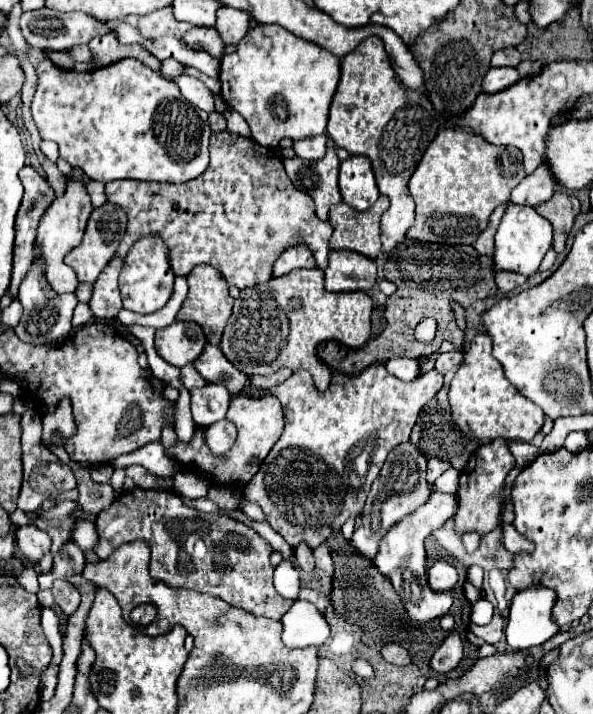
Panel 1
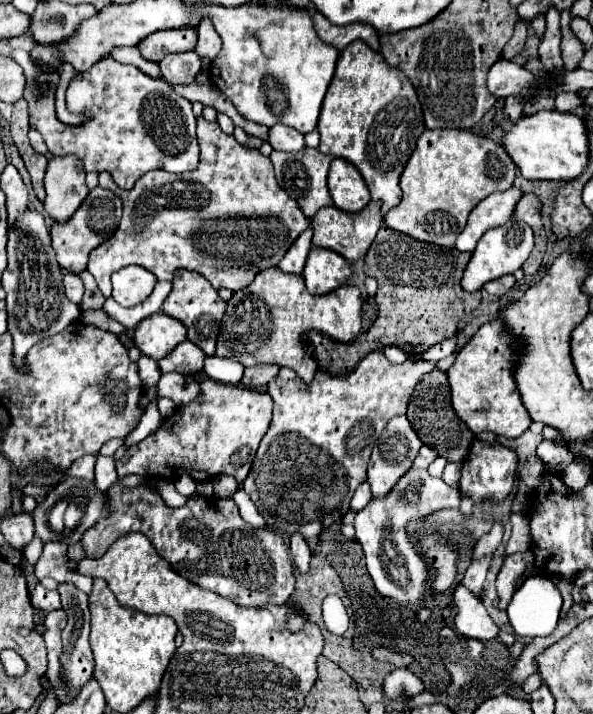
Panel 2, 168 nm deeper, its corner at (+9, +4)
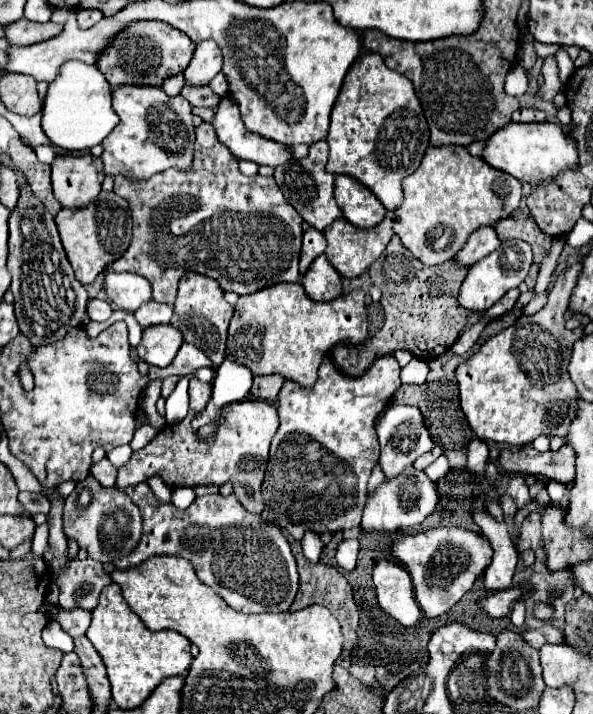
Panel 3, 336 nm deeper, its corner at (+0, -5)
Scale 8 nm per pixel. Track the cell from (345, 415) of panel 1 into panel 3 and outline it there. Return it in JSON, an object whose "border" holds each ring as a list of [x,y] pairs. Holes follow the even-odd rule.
{"border":[[[394,356],[378,358],[374,366],[358,378],[344,376],[330,362],[330,358],[324,358],[320,364],[320,378],[314,386],[304,388],[292,380],[284,382],[282,392],[278,394],[280,428],[270,444],[270,460],[262,482],[262,498],[264,508],[270,512],[270,520],[294,540],[302,540],[306,532],[332,534],[336,530],[346,530],[360,524],[366,504],[366,482],[380,456],[376,422],[400,384],[400,366]]]}

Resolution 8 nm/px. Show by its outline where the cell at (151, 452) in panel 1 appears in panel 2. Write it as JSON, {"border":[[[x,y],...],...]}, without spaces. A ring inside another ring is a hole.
{"border":[[[151,401],[151,403],[145,407],[139,425],[137,425],[129,435],[127,435],[125,445],[131,447],[131,445],[139,443],[141,439],[149,437],[149,435],[159,427],[159,425],[161,425],[161,415],[159,415],[159,409],[157,409],[157,401]]]}

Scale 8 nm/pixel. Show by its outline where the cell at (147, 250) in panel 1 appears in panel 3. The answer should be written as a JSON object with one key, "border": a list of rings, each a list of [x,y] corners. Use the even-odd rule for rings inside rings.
{"border":[[[108,274],[104,290],[108,298],[126,312],[136,312],[136,308],[152,300],[150,280],[138,274]]]}

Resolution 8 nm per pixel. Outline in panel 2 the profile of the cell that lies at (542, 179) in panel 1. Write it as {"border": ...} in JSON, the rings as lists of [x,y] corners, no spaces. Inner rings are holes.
{"border":[[[511,187],[509,191],[503,193],[493,193],[487,199],[483,199],[469,215],[467,227],[461,231],[461,235],[457,237],[455,249],[459,251],[473,251],[479,243],[479,239],[483,237],[485,231],[495,229],[505,225],[511,219],[513,207],[517,205],[517,199],[523,193],[515,187]]]}

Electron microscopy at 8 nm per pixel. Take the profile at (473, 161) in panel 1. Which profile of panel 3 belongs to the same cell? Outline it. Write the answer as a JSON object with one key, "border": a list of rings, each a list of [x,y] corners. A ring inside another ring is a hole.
{"border":[[[446,144],[446,148],[430,146],[418,170],[402,180],[402,188],[404,188],[404,202],[400,204],[400,208],[394,210],[398,220],[398,224],[394,224],[394,232],[398,234],[402,244],[410,248],[420,262],[428,266],[452,260],[462,250],[466,238],[476,228],[484,224],[496,224],[498,220],[510,216],[522,200],[522,184],[514,176],[504,174],[502,170],[490,166],[480,156],[472,156],[466,150],[466,146],[454,146],[454,144]]]}

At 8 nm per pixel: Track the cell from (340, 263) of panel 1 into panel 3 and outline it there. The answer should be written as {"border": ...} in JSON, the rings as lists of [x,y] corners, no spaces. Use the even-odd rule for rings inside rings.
{"border":[[[320,254],[310,264],[308,272],[302,276],[300,282],[306,290],[306,294],[318,302],[328,302],[328,300],[334,300],[342,294],[342,276],[326,260],[324,254]]]}

